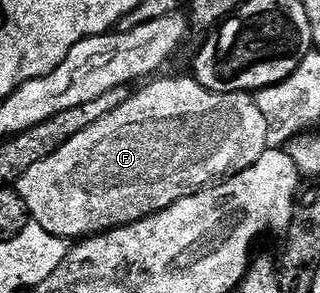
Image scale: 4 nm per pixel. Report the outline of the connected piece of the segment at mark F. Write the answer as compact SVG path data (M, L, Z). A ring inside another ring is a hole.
M192 77L157 79L139 86L139 91L135 90L120 109L108 113L108 117L100 117L96 125L88 125L76 137L64 141L56 153L44 157L44 161L36 161L28 173L19 177L16 190L33 222L67 241L115 231L248 169L267 151L268 123L253 94L212 93Z

